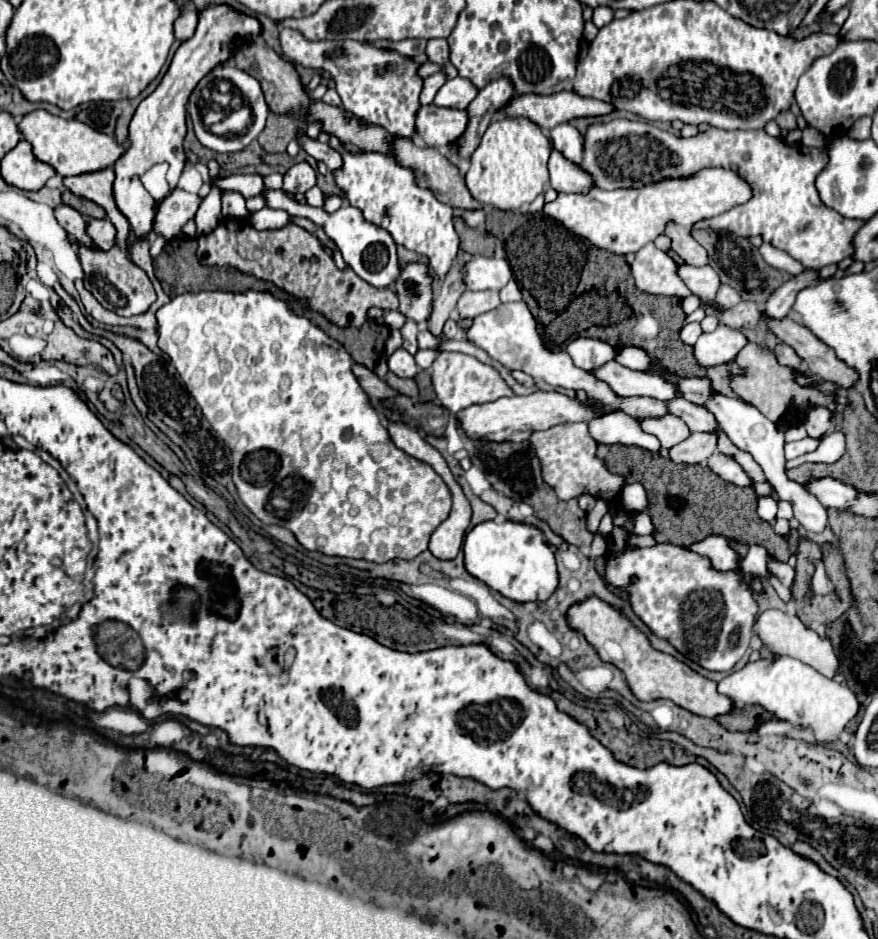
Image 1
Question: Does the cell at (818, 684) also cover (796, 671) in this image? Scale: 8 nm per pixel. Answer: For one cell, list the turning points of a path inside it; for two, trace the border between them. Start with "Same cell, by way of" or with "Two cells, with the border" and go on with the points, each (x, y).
Same cell, by way of (807, 678)

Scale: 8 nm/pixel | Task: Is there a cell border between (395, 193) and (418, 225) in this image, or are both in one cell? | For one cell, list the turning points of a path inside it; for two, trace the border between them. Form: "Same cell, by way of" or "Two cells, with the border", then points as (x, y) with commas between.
Same cell, by way of (402, 204)

